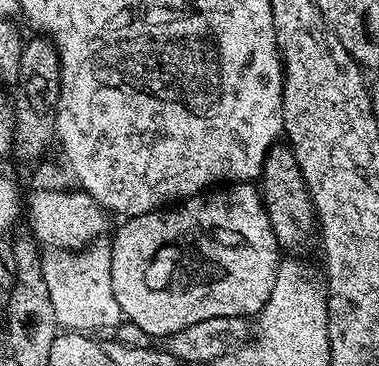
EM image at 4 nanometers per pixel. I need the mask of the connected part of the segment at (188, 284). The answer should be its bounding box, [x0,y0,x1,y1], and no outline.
[109,181,280,335]

